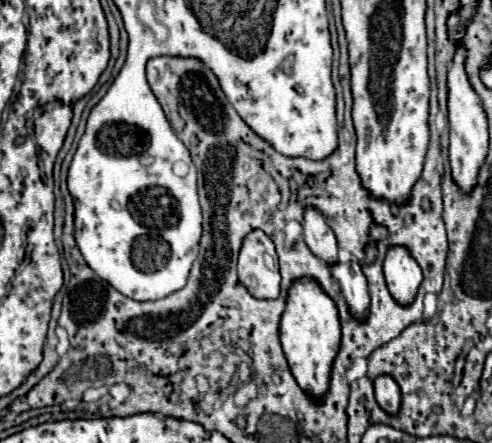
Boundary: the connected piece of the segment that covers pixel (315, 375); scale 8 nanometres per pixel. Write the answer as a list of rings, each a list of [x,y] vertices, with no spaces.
[[[297,280],[289,290],[287,308],[281,318],[281,346],[299,388],[317,402],[321,402],[329,390],[331,366],[339,352],[339,342],[341,326],[335,302],[319,288],[315,280]]]

